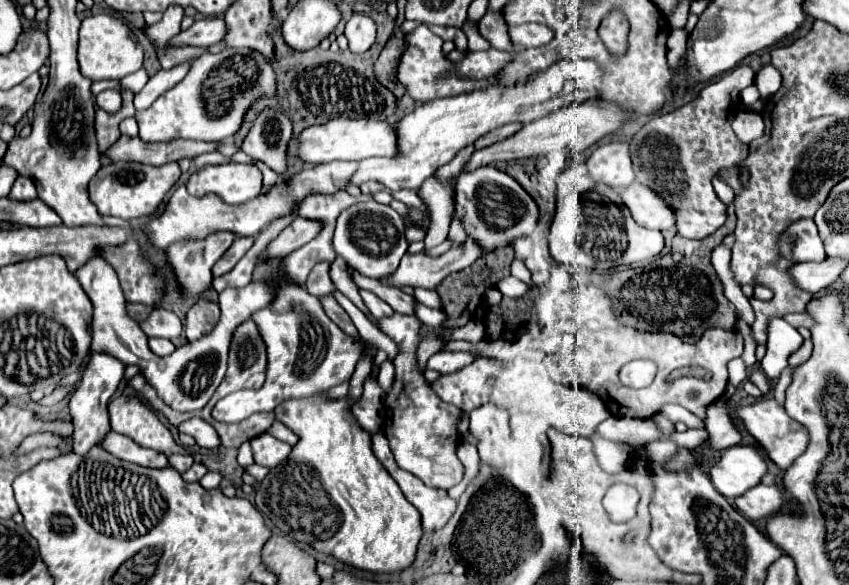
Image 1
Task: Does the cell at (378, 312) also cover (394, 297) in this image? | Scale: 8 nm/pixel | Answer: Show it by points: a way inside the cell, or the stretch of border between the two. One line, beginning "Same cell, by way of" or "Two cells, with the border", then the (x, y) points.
Two cells, with the border (360, 289), (373, 292), (373, 294), (382, 298), (393, 308), (394, 312)

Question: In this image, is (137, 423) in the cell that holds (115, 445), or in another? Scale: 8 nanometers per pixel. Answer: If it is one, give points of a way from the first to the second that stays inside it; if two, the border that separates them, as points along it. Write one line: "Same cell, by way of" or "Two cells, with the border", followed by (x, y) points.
Two cells, with the border (112, 431), (128, 436), (133, 442), (143, 446), (143, 448), (162, 452), (168, 457)

